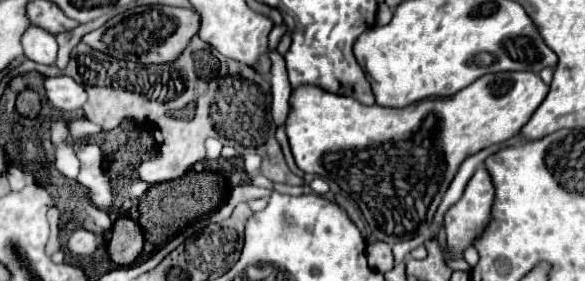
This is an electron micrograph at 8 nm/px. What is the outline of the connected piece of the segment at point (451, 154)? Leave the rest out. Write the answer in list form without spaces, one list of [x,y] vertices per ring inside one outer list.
[[[499,72],[485,74],[461,92],[449,98],[425,98],[405,108],[365,106],[355,98],[319,90],[319,86],[297,86],[291,90],[289,116],[285,132],[295,158],[295,164],[321,178],[337,182],[361,208],[373,234],[383,242],[401,242],[409,234],[419,234],[423,224],[433,220],[433,214],[457,174],[461,162],[483,148],[503,144],[517,136],[531,114],[545,100],[549,86],[535,72]]]

